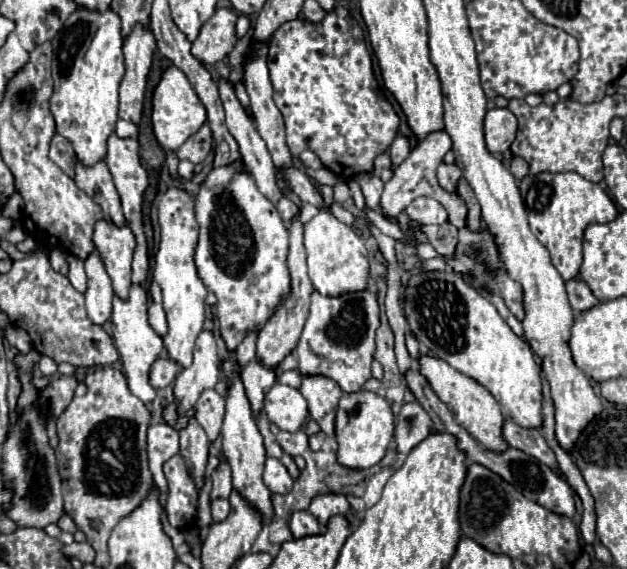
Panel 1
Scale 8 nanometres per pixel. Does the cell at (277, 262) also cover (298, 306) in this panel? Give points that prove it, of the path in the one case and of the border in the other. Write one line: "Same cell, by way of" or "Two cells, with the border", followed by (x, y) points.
Two cells, with the border (258, 333), (273, 317), (277, 308), (289, 297), (291, 291), (291, 275), (287, 264), (290, 238), (288, 226)

